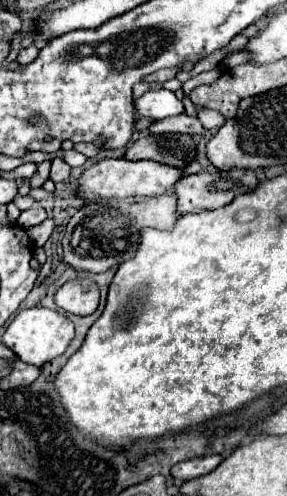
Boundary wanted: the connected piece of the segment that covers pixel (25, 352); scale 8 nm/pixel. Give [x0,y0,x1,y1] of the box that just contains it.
[3,306,75,366]

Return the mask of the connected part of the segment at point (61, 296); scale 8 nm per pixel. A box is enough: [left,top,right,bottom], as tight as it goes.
[55,278,99,316]

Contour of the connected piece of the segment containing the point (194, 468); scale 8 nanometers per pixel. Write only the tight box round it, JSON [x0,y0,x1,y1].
[171,454,223,480]

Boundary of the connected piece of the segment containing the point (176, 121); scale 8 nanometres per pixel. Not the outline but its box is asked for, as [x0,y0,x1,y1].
[149,114,211,136]

